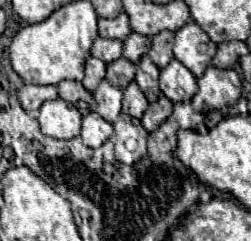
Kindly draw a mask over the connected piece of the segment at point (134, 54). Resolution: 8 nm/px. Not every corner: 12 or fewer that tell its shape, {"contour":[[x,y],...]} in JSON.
{"contour":[[132,32],[124,40],[124,58],[138,62],[150,50],[150,38]]}

